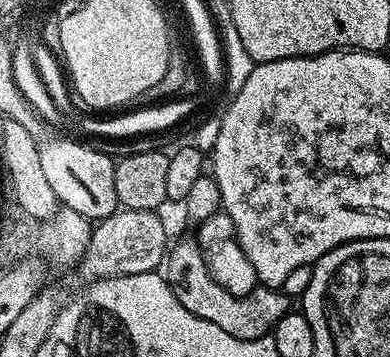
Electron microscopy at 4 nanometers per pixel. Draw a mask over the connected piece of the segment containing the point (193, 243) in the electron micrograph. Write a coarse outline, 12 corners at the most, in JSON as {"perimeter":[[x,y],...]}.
{"perimeter":[[197,239],[167,251],[180,304],[240,341],[269,335],[284,293],[235,297],[216,283]]}

